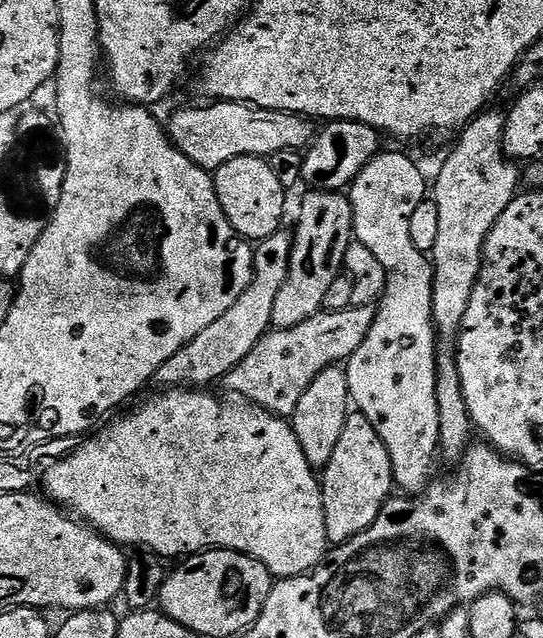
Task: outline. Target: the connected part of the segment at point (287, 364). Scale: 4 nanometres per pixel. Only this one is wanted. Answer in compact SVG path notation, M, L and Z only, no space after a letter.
M352 304L343 311L316 313L307 323L299 323L299 327L270 328L263 339L251 347L251 355L223 378L224 384L229 384L238 393L234 394L248 404L274 413L276 417L292 418L299 399L303 399L303 391L307 391L315 375L332 365L348 362L350 355L359 351L359 343L367 339L376 314L372 305Z

